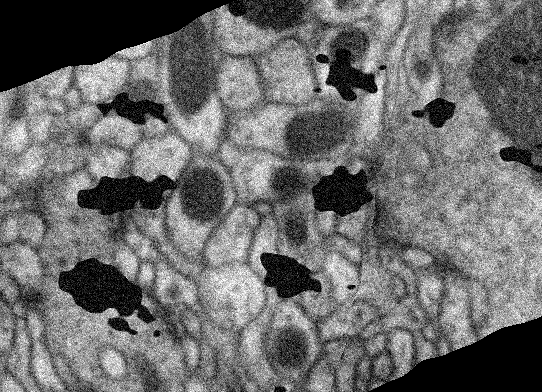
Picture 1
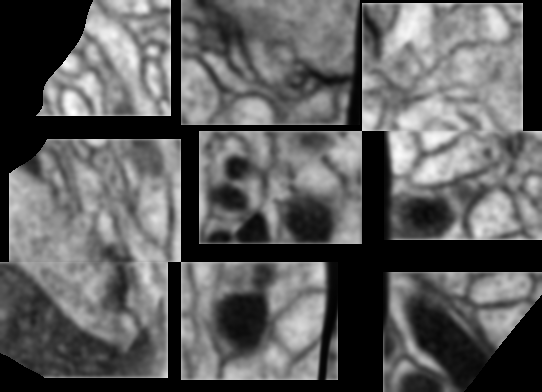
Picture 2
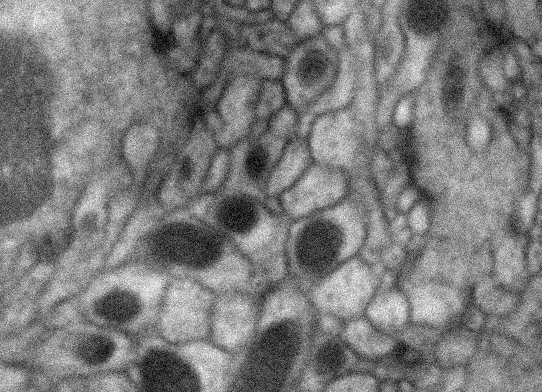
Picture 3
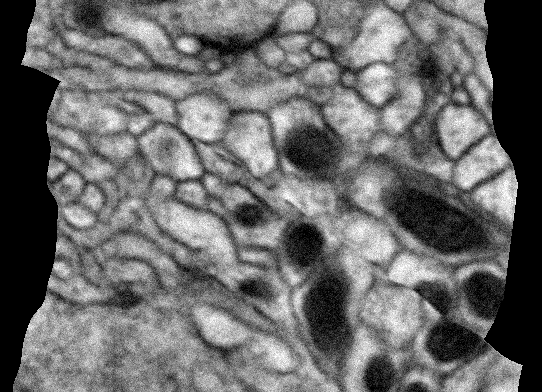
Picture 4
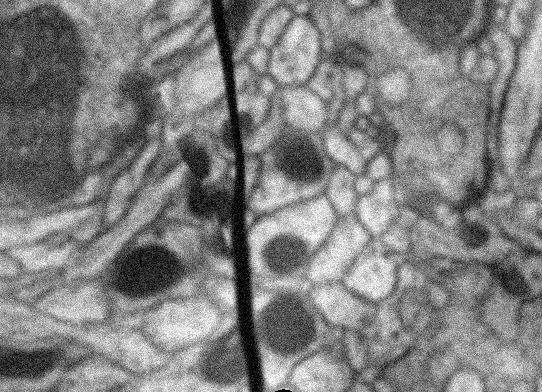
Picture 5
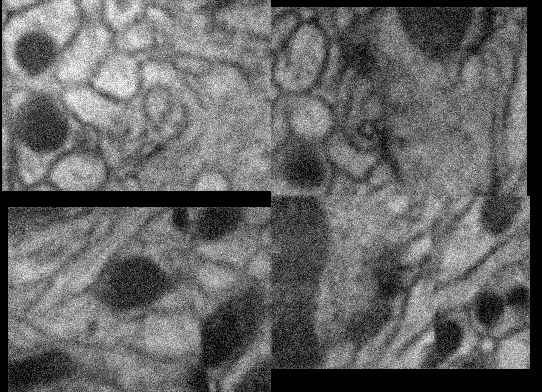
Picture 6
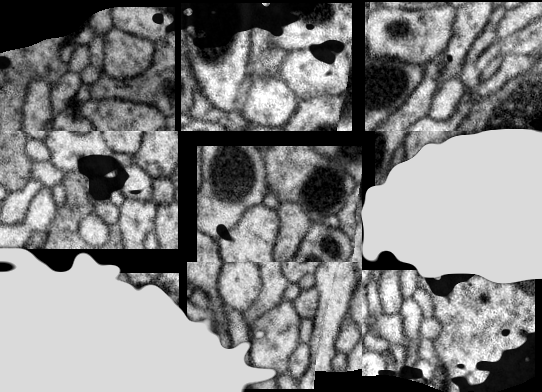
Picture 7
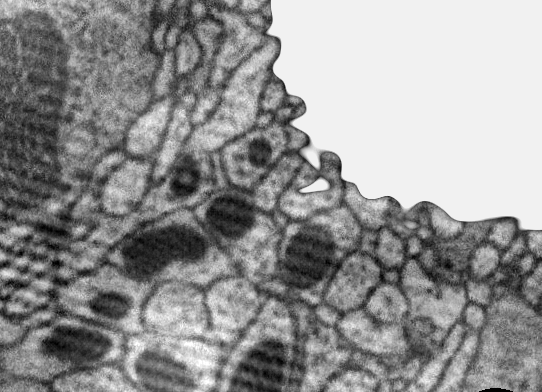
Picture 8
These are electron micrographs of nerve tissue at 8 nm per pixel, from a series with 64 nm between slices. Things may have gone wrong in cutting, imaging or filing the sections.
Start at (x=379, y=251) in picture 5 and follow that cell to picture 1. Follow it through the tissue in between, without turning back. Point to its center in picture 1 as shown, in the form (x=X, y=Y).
(x=103, y=163)

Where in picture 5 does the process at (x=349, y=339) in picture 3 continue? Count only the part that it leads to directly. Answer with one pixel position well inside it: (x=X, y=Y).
(x=342, y=309)

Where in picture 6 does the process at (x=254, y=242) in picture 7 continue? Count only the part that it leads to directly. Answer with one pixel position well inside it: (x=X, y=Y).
(x=300, y=175)

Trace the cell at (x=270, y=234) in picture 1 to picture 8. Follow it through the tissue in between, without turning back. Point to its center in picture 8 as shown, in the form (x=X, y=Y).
(x=267, y=196)

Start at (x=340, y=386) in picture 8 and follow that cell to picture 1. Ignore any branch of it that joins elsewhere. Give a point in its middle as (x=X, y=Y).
(x=95, y=77)

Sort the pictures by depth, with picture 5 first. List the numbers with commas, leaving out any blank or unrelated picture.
5, 6, 2, 7, 8, 4, 3, 1

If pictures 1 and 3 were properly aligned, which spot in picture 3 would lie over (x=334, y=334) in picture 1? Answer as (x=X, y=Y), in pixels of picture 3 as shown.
(x=269, y=59)

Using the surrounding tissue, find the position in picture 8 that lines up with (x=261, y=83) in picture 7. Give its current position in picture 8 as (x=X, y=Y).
(x=229, y=317)

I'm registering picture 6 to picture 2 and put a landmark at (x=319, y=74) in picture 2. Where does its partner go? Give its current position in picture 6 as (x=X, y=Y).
(x=385, y=146)

